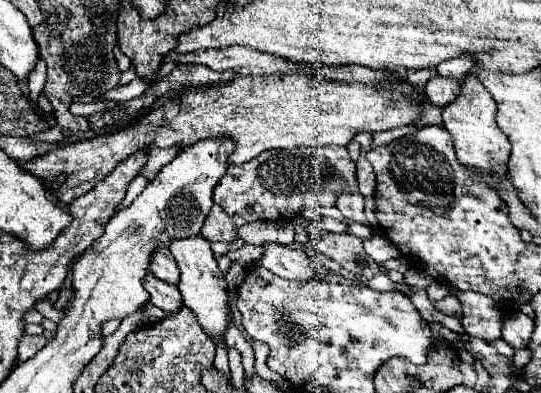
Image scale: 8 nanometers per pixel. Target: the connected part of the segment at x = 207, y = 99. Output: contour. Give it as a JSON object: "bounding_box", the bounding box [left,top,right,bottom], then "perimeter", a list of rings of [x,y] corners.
{"bounding_box":[21,74,425,204],"perimeter":[[[271,74],[271,76],[235,76],[231,82],[223,82],[221,86],[213,86],[209,90],[193,88],[189,90],[181,100],[165,102],[153,112],[147,112],[145,116],[137,118],[133,124],[105,136],[95,136],[89,140],[81,140],[57,150],[51,150],[37,160],[23,162],[21,166],[41,178],[45,184],[53,182],[59,174],[67,174],[67,180],[59,190],[55,190],[55,196],[59,202],[69,204],[77,196],[87,194],[91,188],[95,188],[119,162],[123,162],[133,152],[141,150],[143,146],[189,146],[203,138],[213,136],[231,136],[237,142],[237,148],[233,156],[229,156],[231,164],[241,164],[253,160],[257,154],[265,150],[275,148],[297,148],[297,146],[325,146],[325,144],[339,144],[347,146],[359,132],[383,132],[393,130],[405,124],[415,122],[421,116],[421,108],[425,104],[425,94],[415,88],[407,80],[391,80],[381,84],[361,84],[361,82],[317,82],[313,76],[305,74]]]}

